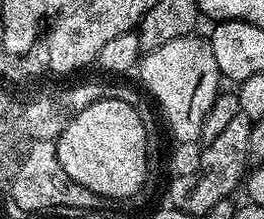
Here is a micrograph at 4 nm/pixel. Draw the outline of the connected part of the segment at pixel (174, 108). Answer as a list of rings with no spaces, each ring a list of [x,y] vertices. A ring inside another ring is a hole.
[[[197,36],[171,39],[171,43],[163,43],[163,47],[145,53],[139,62],[141,81],[157,100],[157,105],[178,142],[197,141],[200,138],[207,115],[219,96],[222,88],[220,85],[223,85],[223,78],[217,70],[215,55],[211,55],[208,40],[204,36]]]

